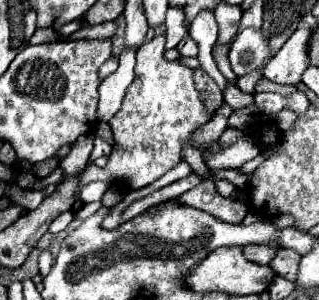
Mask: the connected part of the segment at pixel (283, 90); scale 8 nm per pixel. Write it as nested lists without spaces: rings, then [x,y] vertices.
[[[256,84],[255,92],[269,92],[274,91],[283,96],[292,94],[297,91],[297,88],[290,85],[281,85],[281,84]]]

